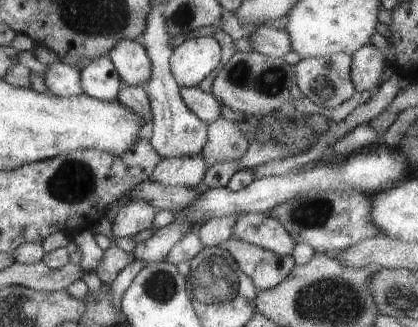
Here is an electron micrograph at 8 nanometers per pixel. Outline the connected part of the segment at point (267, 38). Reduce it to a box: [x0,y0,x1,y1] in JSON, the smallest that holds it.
[248,25,292,59]

